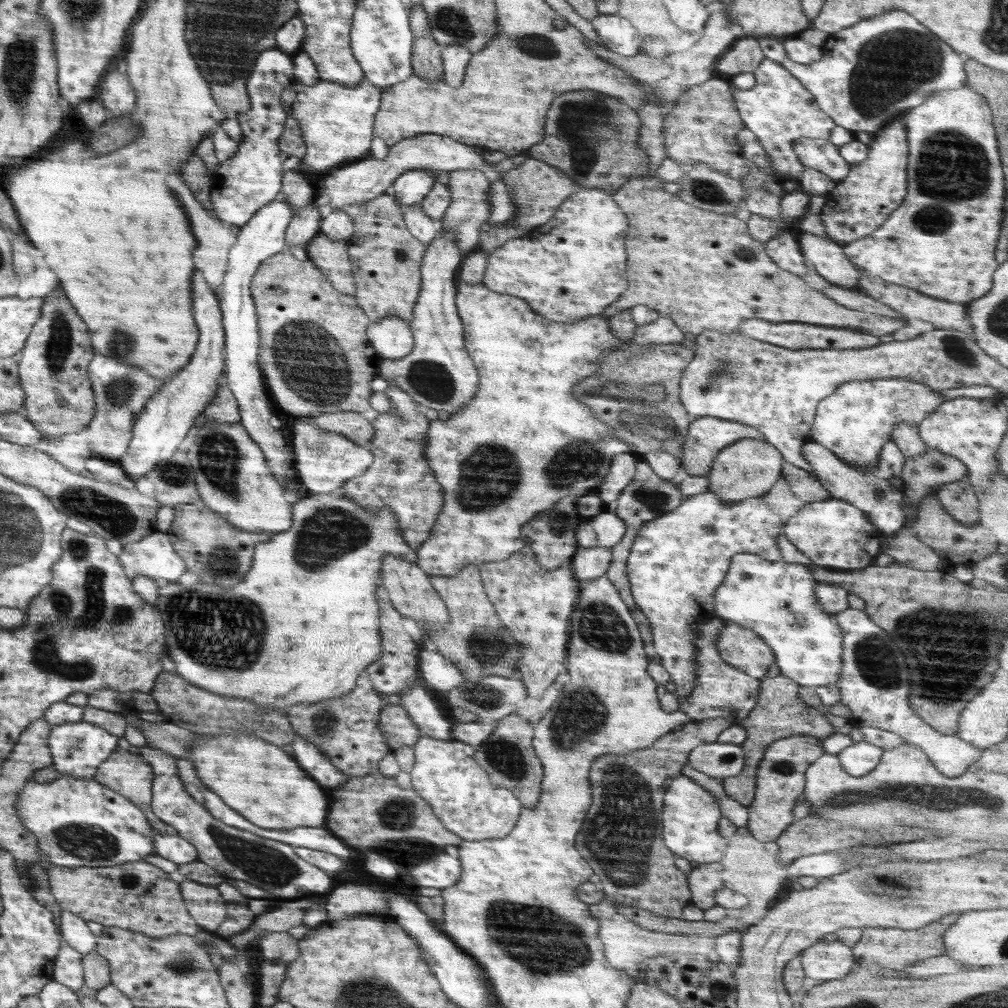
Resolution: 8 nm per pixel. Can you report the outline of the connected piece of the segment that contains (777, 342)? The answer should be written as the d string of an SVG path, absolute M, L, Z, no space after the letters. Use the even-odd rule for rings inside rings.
M744 319L736 334L754 338L754 340L762 340L774 346L780 346L790 349L860 349L872 348L880 344L880 337L874 336L872 333L860 332L852 330L852 328L838 328L836 326L820 326L820 324L808 324L800 321L784 321L784 322L770 322L770 320L760 319Z

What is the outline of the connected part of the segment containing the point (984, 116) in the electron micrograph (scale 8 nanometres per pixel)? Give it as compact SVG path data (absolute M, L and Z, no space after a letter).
M964 84L959 89L948 89L934 93L919 107L908 110L904 114L904 121L906 121L906 136L908 137L908 166L906 170L908 182L904 202L894 212L891 212L886 222L876 228L870 236L843 245L845 257L851 260L852 264L856 264L860 270L863 269L868 274L878 276L878 278L882 278L890 284L912 288L912 290L924 292L926 296L932 296L932 298L969 304L971 301L982 298L992 288L992 276L1000 266L1000 263L996 262L994 258L994 250L996 250L996 244L998 244L998 238L1000 238L1000 224L1002 224L1002 218L1004 218L1004 198L1007 191L1000 160L1000 149L997 145L996 136L998 134L994 128L990 105L986 103L986 99L980 93L972 91L970 87Z

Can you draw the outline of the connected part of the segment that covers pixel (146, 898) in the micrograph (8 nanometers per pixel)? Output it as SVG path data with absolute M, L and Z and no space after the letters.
M145 860L99 868L54 866L48 870L48 877L50 877L52 896L62 910L78 914L82 920L92 920L108 927L123 928L153 938L171 935L196 937L200 932L200 927L187 912L179 885L169 878L168 873L155 868Z

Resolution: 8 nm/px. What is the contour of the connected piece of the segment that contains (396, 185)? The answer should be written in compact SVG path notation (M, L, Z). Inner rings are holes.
M430 169L408 170L394 180L390 189L391 196L398 200L402 208L418 204L432 190L433 180L434 176L430 174Z

